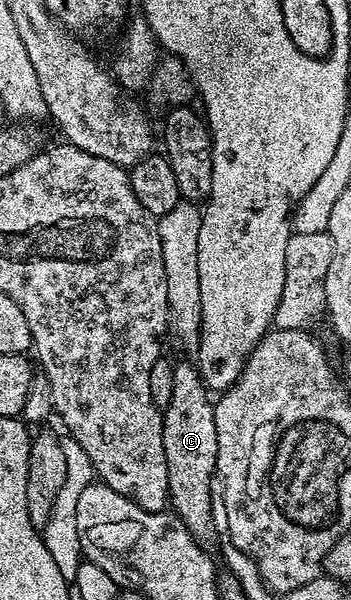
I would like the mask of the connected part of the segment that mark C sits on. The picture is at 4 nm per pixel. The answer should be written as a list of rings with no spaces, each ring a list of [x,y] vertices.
[[[176,361],[173,366],[173,396],[163,410],[163,443],[165,444],[165,464],[169,468],[169,488],[167,497],[170,509],[176,518],[180,518],[185,528],[196,542],[207,544],[215,534],[215,510],[211,507],[211,482],[216,481],[217,464],[217,424],[212,395],[199,378],[198,369],[190,361]]]

